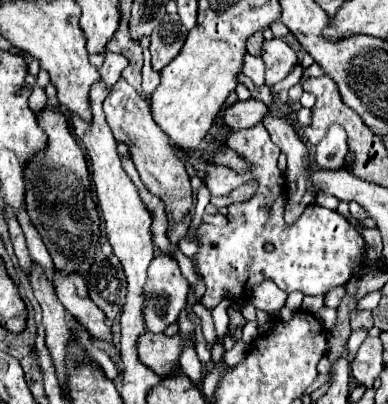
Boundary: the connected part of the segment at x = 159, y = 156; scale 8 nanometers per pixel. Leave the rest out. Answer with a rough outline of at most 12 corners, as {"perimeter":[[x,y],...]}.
{"perimeter":[[124,78],[104,100],[114,138],[166,204],[192,208],[190,178],[146,100]]}

